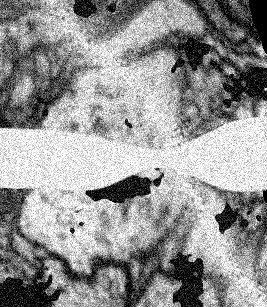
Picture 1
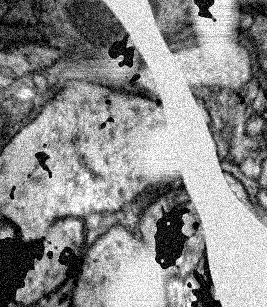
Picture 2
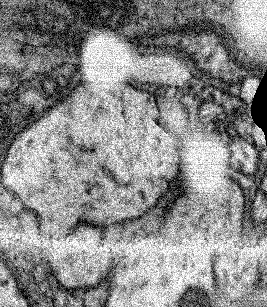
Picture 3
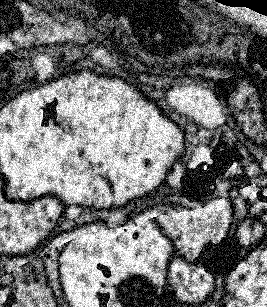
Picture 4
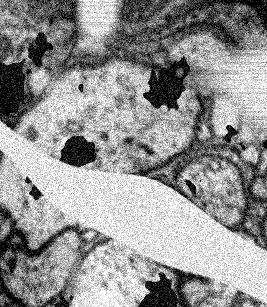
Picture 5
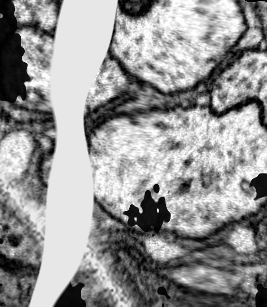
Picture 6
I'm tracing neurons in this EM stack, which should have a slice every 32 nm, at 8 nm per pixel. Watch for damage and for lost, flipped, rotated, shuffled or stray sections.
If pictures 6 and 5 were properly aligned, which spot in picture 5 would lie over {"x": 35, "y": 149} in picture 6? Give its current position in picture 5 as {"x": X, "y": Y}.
{"x": 207, "y": 120}

